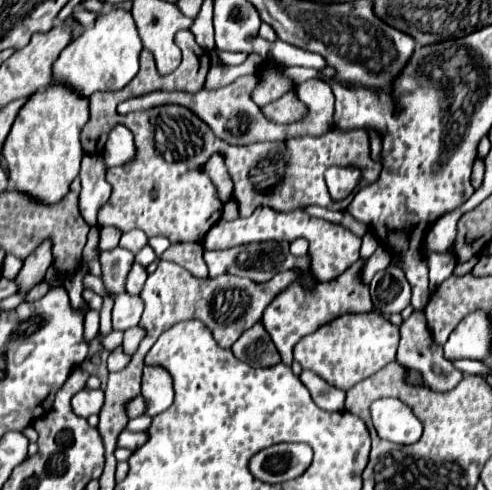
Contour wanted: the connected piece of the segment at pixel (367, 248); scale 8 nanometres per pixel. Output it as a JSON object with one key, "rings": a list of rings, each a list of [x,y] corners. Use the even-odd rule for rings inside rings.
{"rings":[[[366,232],[364,238],[362,238],[362,250],[360,250],[360,256],[362,260],[366,260],[370,254],[374,254],[374,250],[378,248],[380,242],[376,242],[376,236],[372,232]]]}

